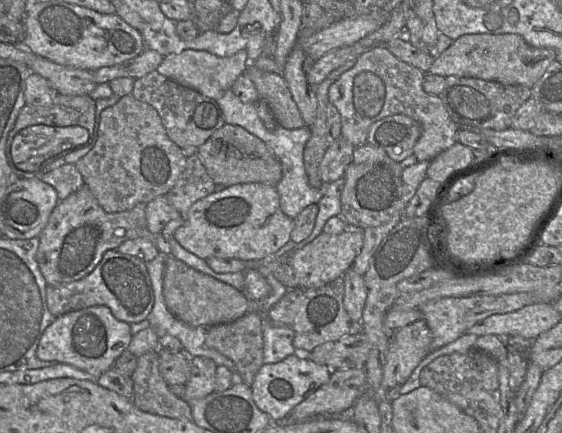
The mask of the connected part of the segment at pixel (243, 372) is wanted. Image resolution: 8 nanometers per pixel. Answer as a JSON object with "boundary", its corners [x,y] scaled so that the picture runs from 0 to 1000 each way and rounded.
{"boundary":[[[443,718],[415,744],[365,758],[367,797],[409,827],[427,880],[447,894],[454,866],[470,843],[464,725]]]}

